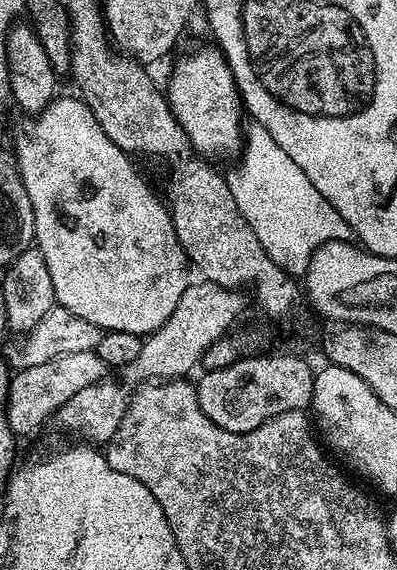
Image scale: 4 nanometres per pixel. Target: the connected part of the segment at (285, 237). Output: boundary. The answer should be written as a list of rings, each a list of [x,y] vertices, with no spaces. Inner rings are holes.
[[[254,123],[246,126],[238,161],[239,166],[226,174],[227,186],[233,191],[233,199],[237,199],[241,215],[245,215],[245,223],[253,227],[257,243],[261,243],[265,255],[269,255],[277,267],[292,275],[306,274],[317,247],[330,241],[352,240],[349,223],[345,223],[333,203],[309,183],[305,171],[273,143],[273,135],[269,135],[265,127]]]

